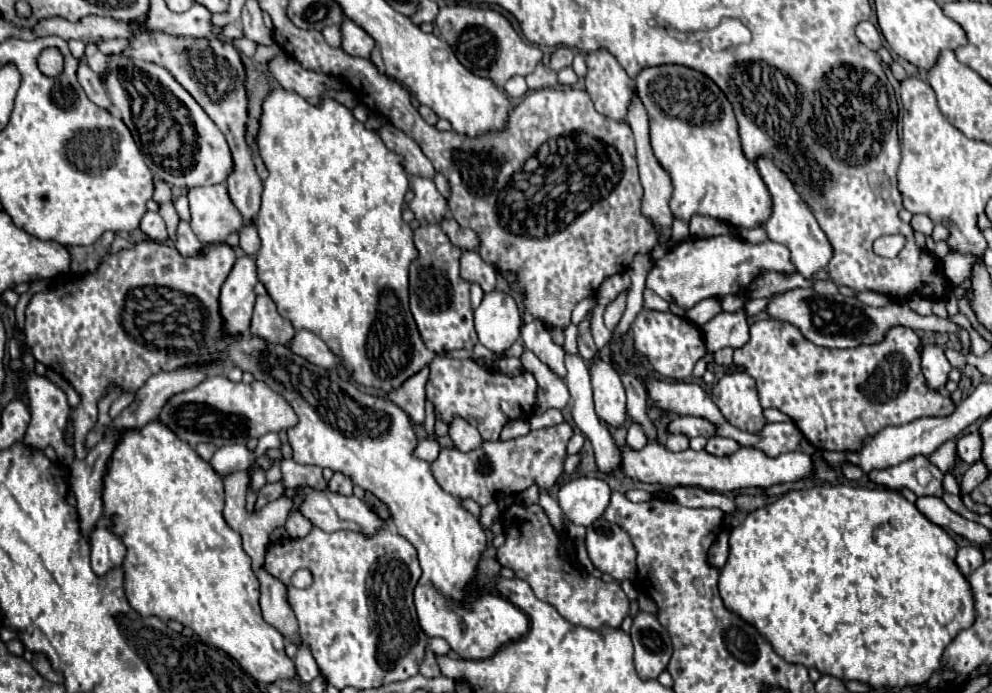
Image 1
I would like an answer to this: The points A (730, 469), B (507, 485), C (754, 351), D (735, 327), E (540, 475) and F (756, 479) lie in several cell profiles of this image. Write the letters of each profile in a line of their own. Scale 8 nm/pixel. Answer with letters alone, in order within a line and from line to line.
A F
B E
C
D

